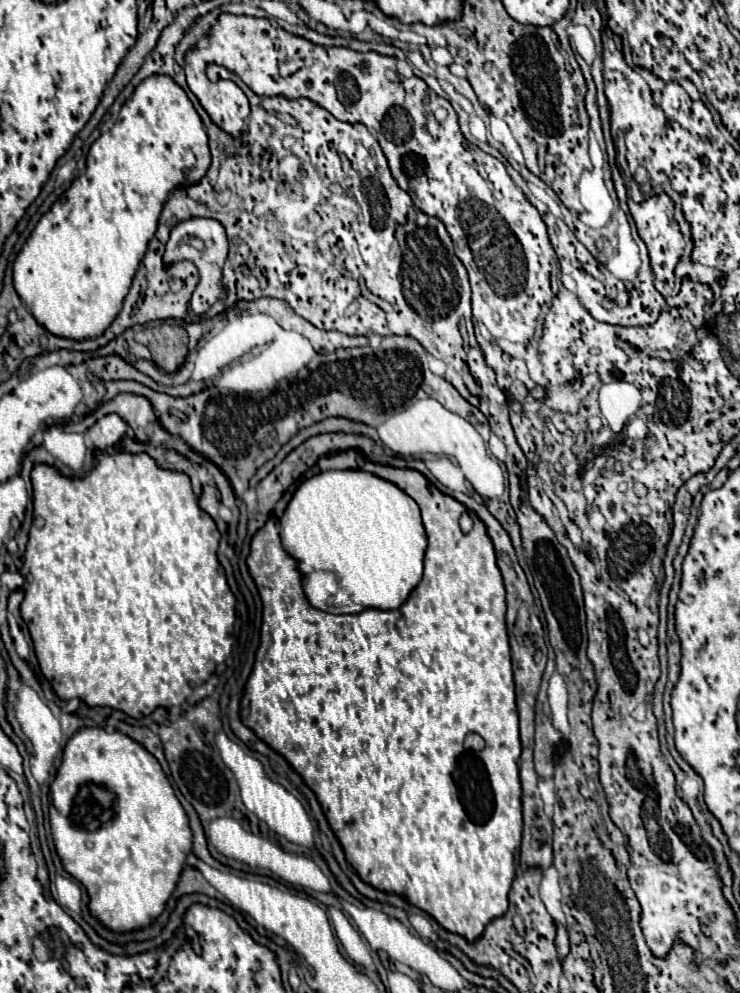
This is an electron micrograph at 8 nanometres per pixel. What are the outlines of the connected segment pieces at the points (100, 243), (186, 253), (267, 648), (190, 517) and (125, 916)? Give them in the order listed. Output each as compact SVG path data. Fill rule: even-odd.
M151 75L147 77L133 93L133 99L127 101L121 107L119 119L115 121L115 125L107 131L101 133L101 137L91 145L89 155L87 155L87 169L81 177L77 177L71 187L65 191L63 197L59 197L59 201L41 217L39 225L35 227L35 231L31 233L31 237L27 239L27 243L23 245L21 253L17 255L15 263L13 263L13 285L21 297L21 301L25 303L25 307L31 311L31 315L37 319L37 323L41 323L49 333L57 335L57 337L65 337L65 339L75 339L75 341L83 341L83 339L93 339L103 335L103 331L111 325L111 321L117 317L117 313L123 307L123 299L131 287L133 275L137 273L139 261L147 251L147 243L151 241L151 237L157 231L157 223L159 223L159 215L161 209L169 197L171 191L175 191L177 187L189 187L199 183L207 169L211 165L211 153L209 153L209 143L207 143L207 133L205 127L201 123L201 117L197 115L193 103L189 101L189 97L185 95L185 91L167 75Z
M189 219L179 223L177 227L173 227L171 237L167 241L165 253L163 253L163 261L165 263L177 263L179 257L185 257L189 261L193 261L199 269L199 285L197 285L197 295L193 295L191 303L209 303L209 307L221 299L225 299L227 289L221 283L221 269L227 257L227 235L225 229L221 227L221 223L217 223L215 219ZM203 241L203 249L197 249L195 243ZM207 297L207 299L205 299Z
M361 459L361 469L369 471L385 481L391 481L401 491L405 491L421 509L425 533L427 533L427 551L425 551L425 571L419 585L409 593L409 599L397 611L377 611L365 609L357 614L331 615L315 609L303 591L303 577L297 561L285 553L279 539L279 517L271 515L265 527L261 527L250 544L246 560L248 571L259 589L263 601L263 623L259 627L259 647L255 655L255 665L251 677L245 685L245 695L241 699L241 721L245 727L253 729L255 735L267 743L273 751L283 755L287 763L301 775L305 785L317 795L317 801L329 821L331 831L339 839L345 859L357 871L359 879L367 885L397 893L407 899L409 905L419 907L429 913L443 929L465 937L469 943L479 939L493 919L505 915L507 911L507 893L511 889L515 871L517 871L517 851L521 845L521 783L519 783L519 719L515 707L515 687L509 637L505 631L505 587L501 583L501 571L497 571L493 543L487 537L485 525L481 521L473 523L469 533L463 533L459 527L459 517L465 507L449 495L443 495L435 485L431 485L419 471L381 467ZM467 733L477 733L483 737L485 747L479 753L467 753L463 739Z
M113 451L113 453L97 453L97 465L83 479L67 479L61 473L57 473L53 467L35 465L31 473L31 483L33 483L35 513L33 513L33 525L29 531L27 551L23 555L25 569L21 569L25 579L29 579L25 583L21 617L29 627L33 645L37 639L37 661L39 661L41 673L47 677L57 697L63 701L77 697L85 701L89 707L119 709L133 719L147 717L157 707L167 709L173 705L183 705L191 697L193 689L203 685L211 677L215 667L227 657L227 655L219 655L219 657L211 655L211 609L213 609L213 587L221 587L221 589L229 587L225 581L225 573L215 555L219 547L219 531L215 527L215 521L205 511L199 509L197 499L191 491L189 477L185 473L159 469L155 461L145 453L131 455L125 451Z
M87 727L77 731L63 751L63 761L51 783L51 835L63 869L83 883L89 895L89 913L115 933L151 925L165 909L177 887L185 859L191 853L191 829L185 809L157 759L119 731Z

